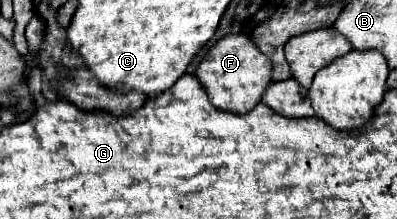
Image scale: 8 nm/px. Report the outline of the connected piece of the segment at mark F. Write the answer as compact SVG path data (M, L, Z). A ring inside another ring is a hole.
M229 34L217 40L207 50L203 60L197 64L193 76L201 80L213 106L243 114L247 110L253 110L255 104L261 102L263 90L271 82L271 62L265 54L257 50L247 34Z

